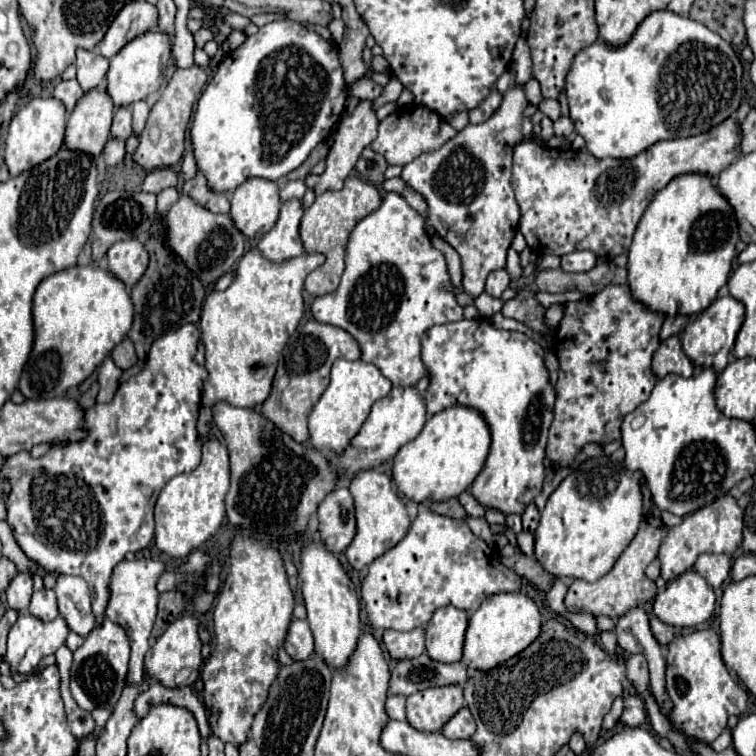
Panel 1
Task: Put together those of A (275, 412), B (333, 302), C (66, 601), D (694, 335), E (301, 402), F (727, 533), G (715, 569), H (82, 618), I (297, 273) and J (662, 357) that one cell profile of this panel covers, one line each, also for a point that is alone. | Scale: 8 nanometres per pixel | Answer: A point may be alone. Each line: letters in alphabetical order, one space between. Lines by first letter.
A E
B
C H
D
F
G
I
J

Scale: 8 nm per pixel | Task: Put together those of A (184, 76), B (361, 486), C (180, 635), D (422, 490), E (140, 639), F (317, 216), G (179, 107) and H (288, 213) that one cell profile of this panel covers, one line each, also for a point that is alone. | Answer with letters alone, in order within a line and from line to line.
A G
B
C
D
E
F
H

